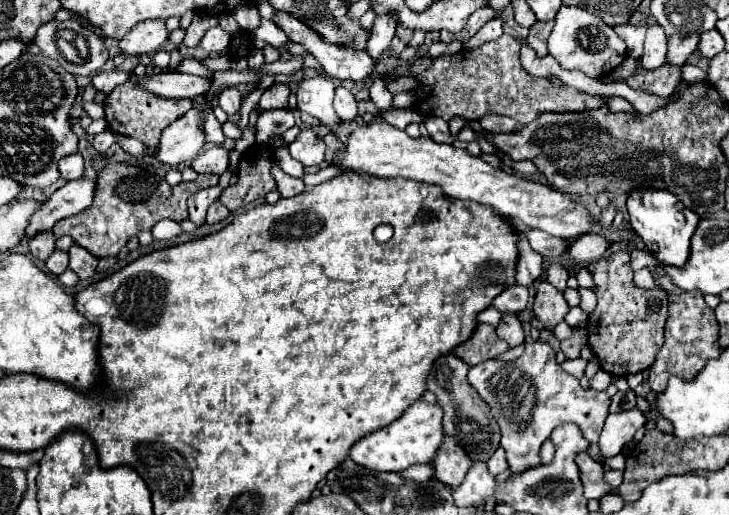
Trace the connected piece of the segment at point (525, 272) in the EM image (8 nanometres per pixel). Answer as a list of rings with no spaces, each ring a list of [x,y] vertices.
[[[514,226],[514,232],[518,236],[518,262],[516,262],[516,282],[522,286],[534,284],[542,274],[542,256],[532,252],[526,232]]]

